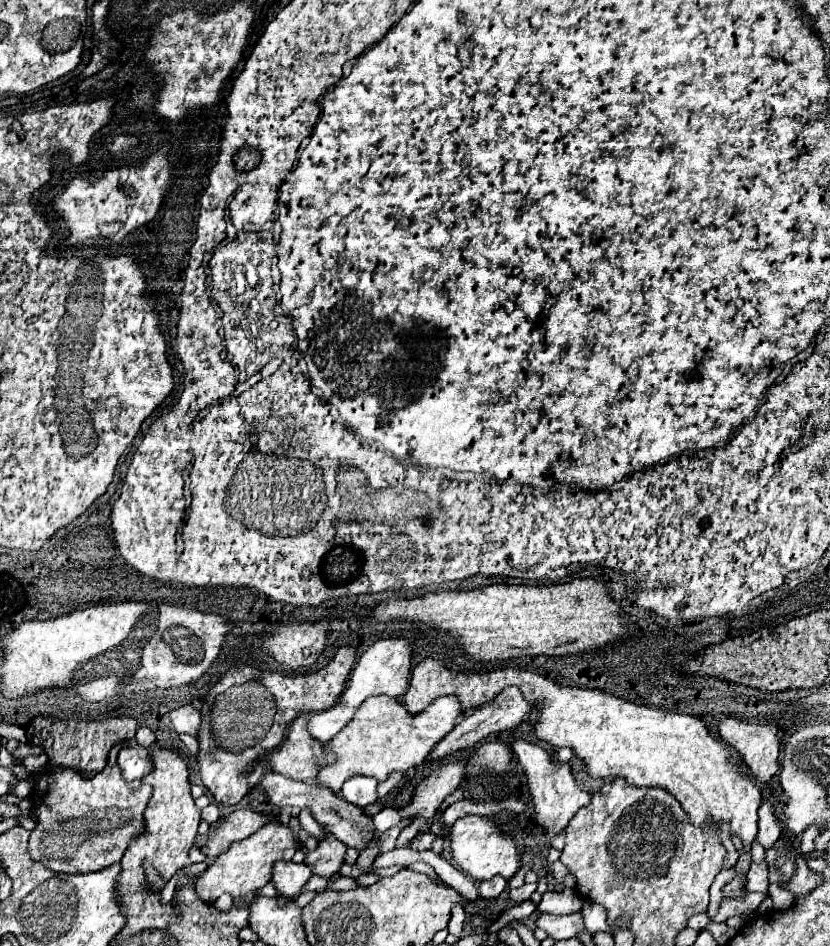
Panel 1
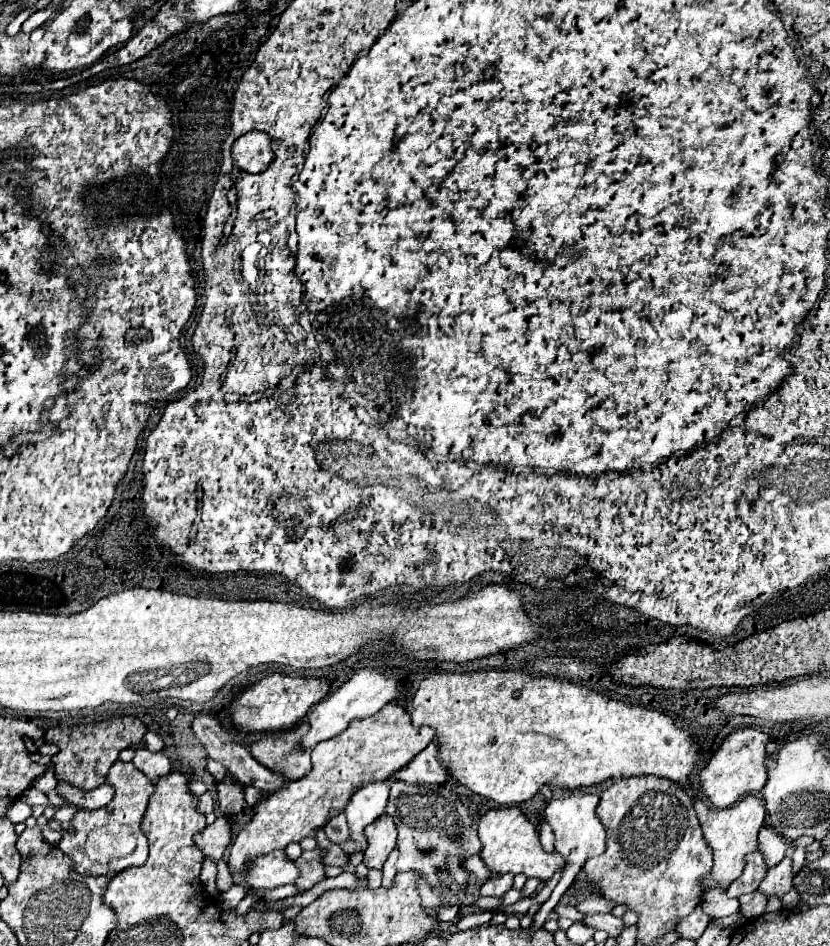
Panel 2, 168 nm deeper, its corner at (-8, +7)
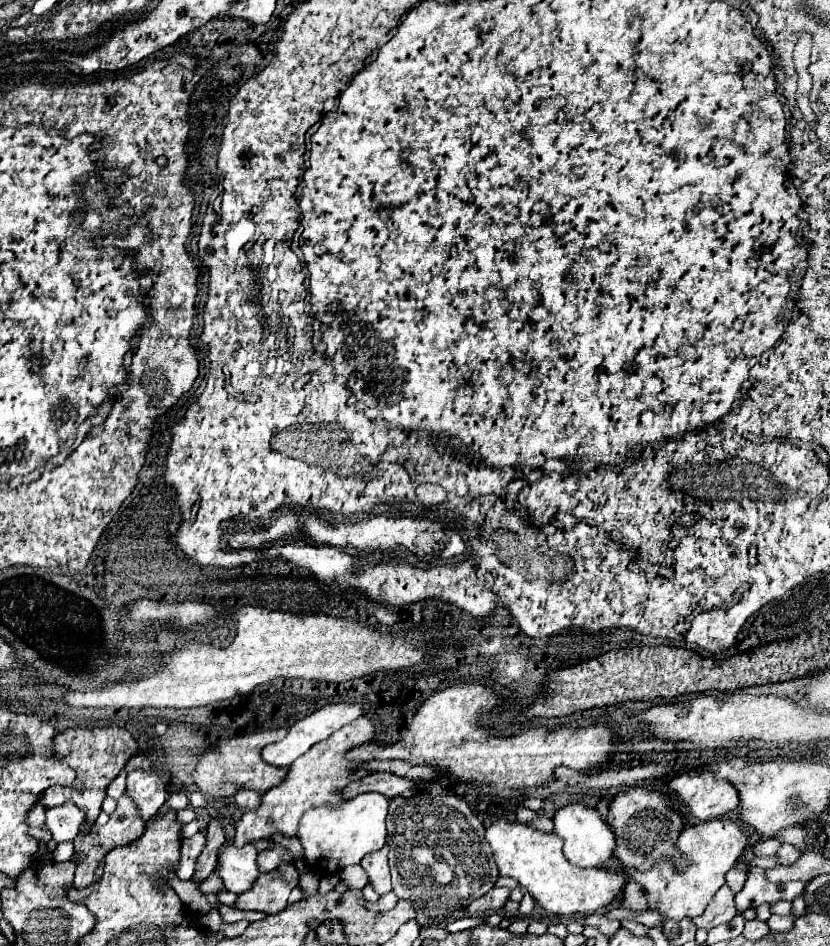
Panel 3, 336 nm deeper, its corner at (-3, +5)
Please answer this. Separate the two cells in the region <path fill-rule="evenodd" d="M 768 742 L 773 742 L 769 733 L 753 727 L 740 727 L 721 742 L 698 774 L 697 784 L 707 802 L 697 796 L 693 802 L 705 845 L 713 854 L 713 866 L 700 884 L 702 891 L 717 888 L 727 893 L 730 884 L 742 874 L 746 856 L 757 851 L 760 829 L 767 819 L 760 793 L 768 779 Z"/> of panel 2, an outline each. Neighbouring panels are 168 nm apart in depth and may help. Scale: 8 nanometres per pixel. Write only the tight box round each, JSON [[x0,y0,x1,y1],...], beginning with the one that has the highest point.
[[697,727,773,810],[693,794,767,893]]

